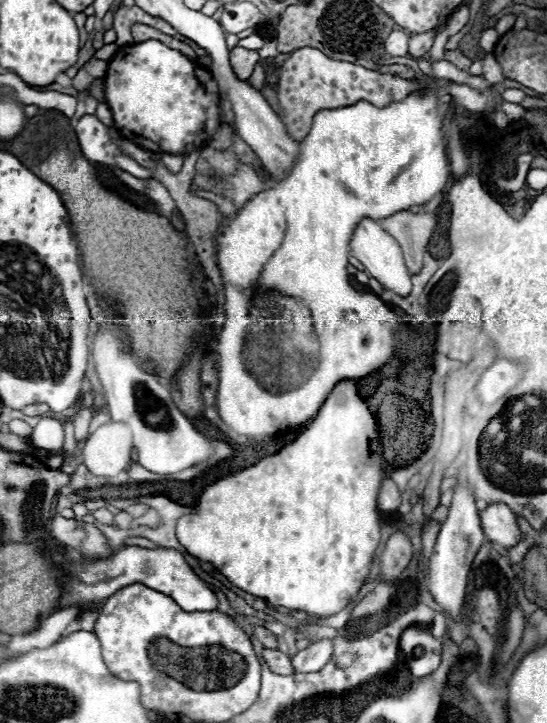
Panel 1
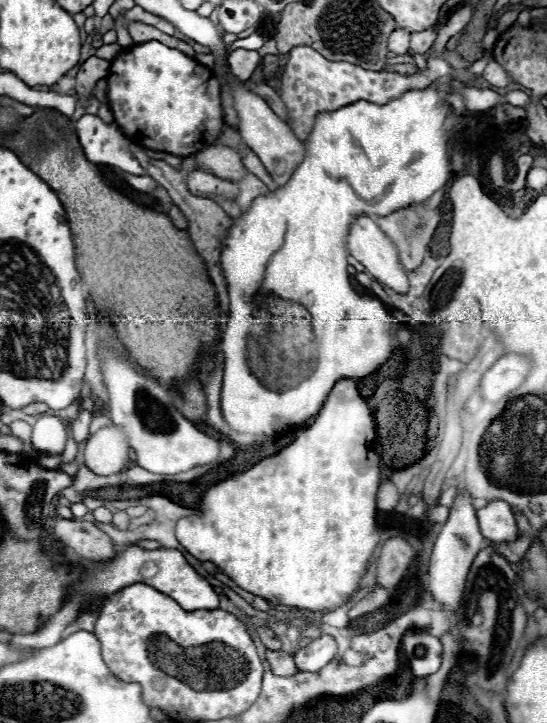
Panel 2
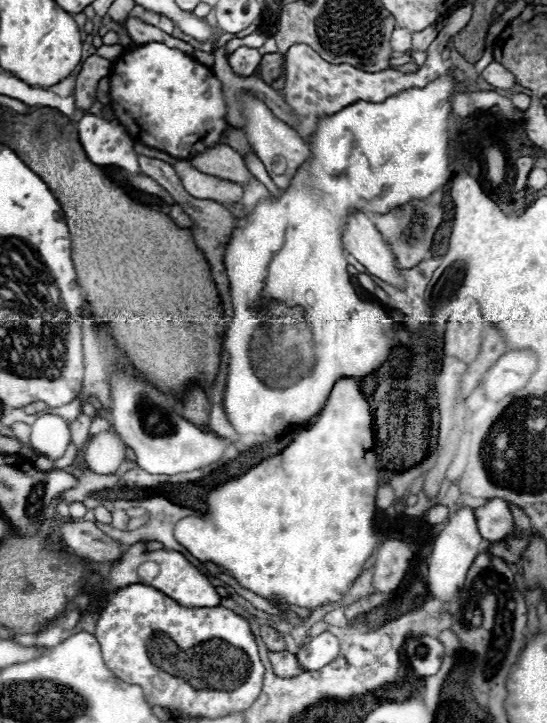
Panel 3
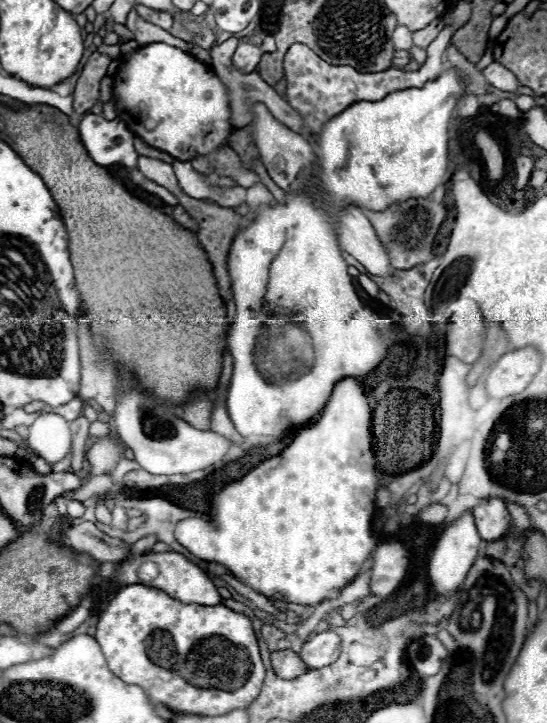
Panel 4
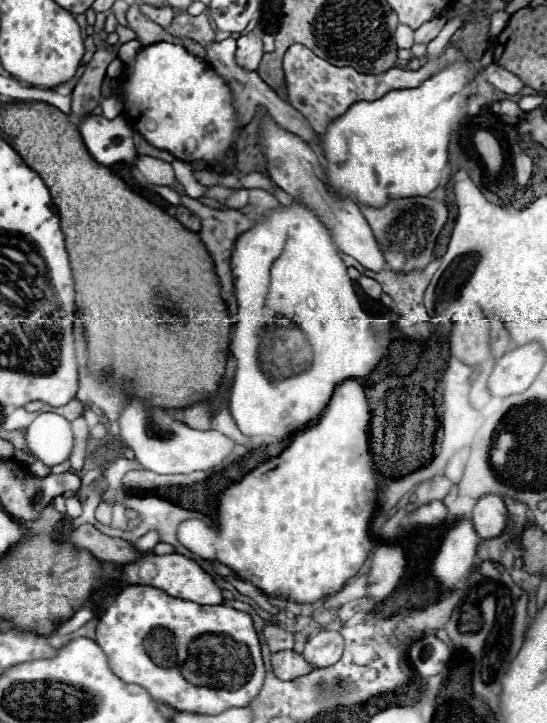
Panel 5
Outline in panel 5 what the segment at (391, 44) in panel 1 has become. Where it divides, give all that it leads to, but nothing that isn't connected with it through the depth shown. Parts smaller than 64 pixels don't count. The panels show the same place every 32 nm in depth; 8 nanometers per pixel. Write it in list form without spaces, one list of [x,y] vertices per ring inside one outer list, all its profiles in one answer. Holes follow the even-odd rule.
[[[398,24],[396,32],[394,32],[394,40],[396,40],[396,46],[406,50],[406,48],[412,48],[414,44],[414,30],[404,26],[404,24]]]

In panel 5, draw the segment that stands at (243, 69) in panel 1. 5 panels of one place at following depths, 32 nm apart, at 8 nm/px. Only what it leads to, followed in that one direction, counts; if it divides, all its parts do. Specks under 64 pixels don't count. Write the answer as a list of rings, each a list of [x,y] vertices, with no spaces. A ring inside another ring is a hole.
[[[256,28],[252,34],[238,38],[238,50],[236,50],[236,62],[244,70],[256,70],[260,60],[262,60],[262,38],[260,38],[260,28]]]

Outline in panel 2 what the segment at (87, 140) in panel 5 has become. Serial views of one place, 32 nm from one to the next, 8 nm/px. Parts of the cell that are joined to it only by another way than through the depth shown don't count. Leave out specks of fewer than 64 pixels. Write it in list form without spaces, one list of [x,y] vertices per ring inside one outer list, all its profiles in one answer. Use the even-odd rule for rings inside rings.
[[[84,114],[76,122],[76,132],[90,162],[116,166],[134,176],[146,176],[146,170],[128,152],[130,140],[120,132],[116,124],[104,124],[98,116]]]

